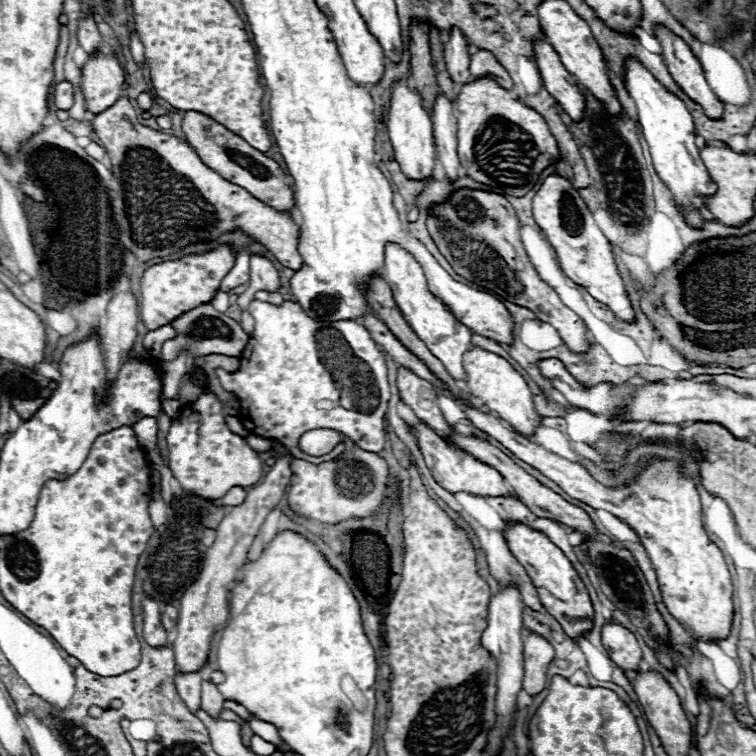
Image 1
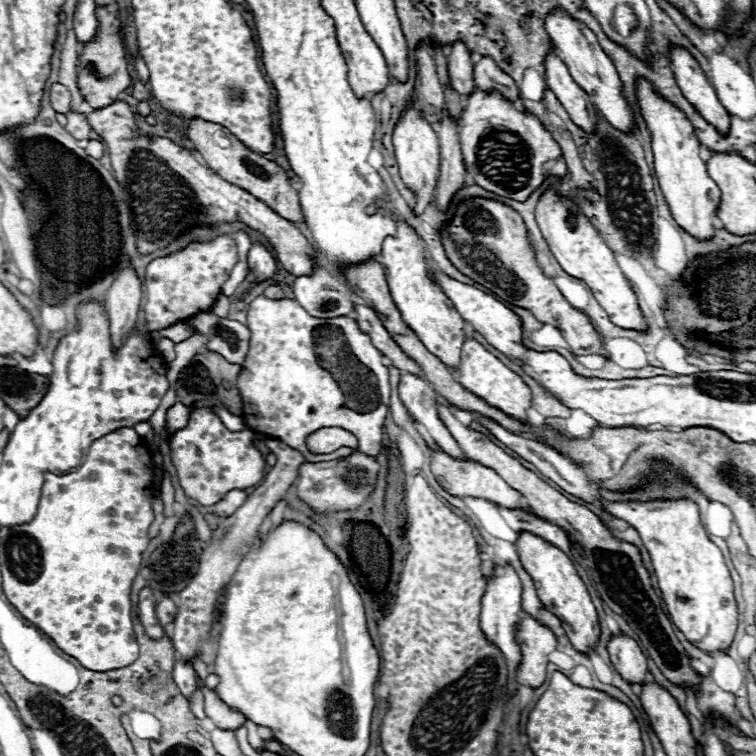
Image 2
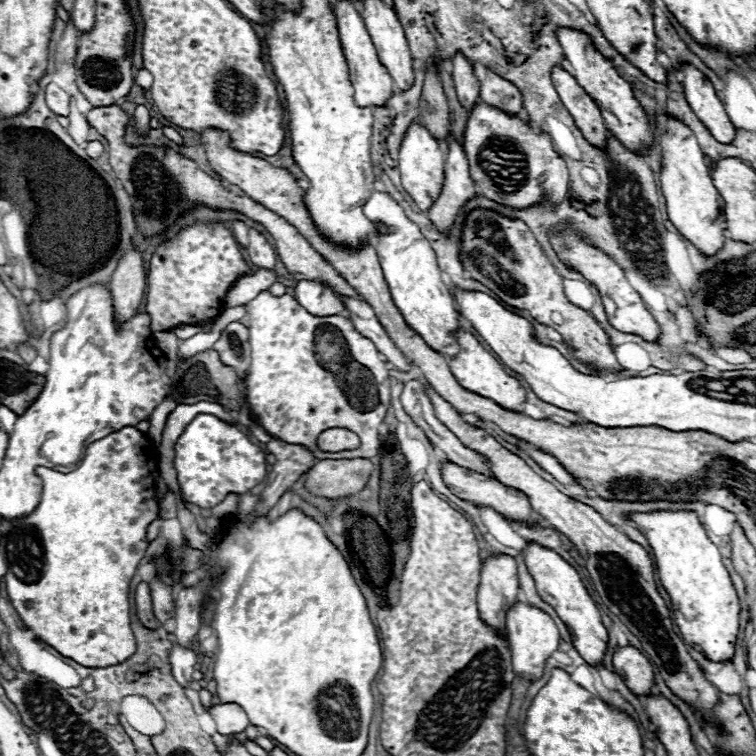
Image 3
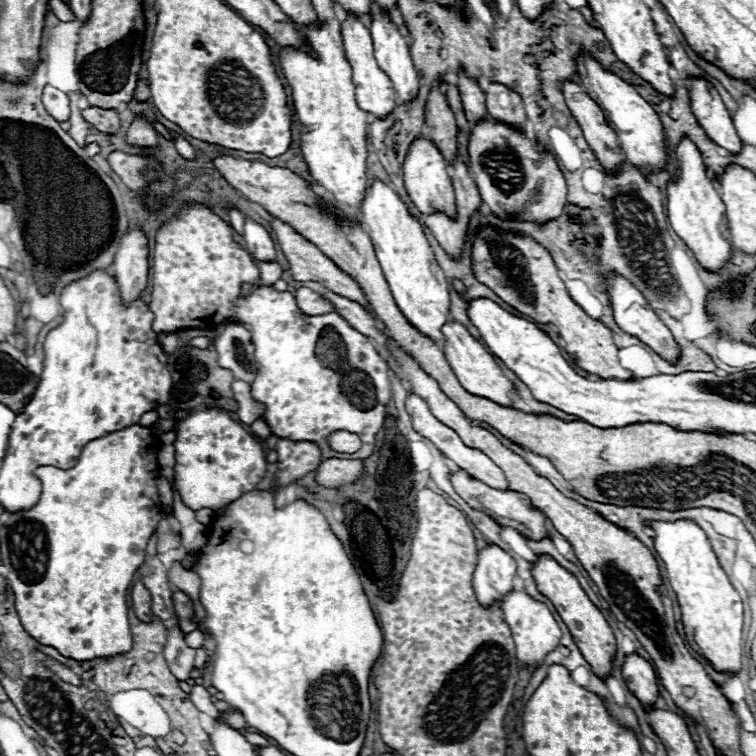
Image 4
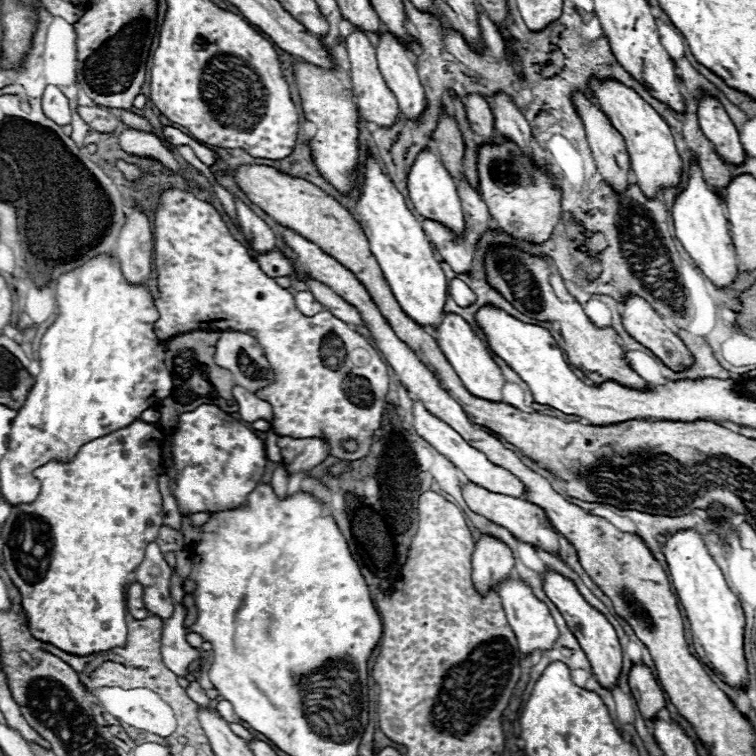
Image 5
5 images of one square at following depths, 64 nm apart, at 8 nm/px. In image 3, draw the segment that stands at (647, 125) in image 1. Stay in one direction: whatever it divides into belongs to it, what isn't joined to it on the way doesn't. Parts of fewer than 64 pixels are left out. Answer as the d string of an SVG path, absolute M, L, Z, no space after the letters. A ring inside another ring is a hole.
M654 114L654 128L658 132L656 144L662 154L660 170L660 190L666 198L668 218L672 224L704 254L714 254L724 244L724 228L714 224L722 214L722 196L716 190L710 168L702 160L702 150L692 134L692 130L682 122L666 114Z

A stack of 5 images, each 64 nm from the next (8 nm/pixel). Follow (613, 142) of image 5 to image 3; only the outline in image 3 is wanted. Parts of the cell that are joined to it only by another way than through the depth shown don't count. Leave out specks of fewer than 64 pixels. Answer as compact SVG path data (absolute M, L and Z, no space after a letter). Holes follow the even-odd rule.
M554 66L550 78L562 104L574 118L576 126L582 130L584 138L596 146L604 146L606 126L596 102L582 90L582 86L578 86L572 74L566 72L562 66Z

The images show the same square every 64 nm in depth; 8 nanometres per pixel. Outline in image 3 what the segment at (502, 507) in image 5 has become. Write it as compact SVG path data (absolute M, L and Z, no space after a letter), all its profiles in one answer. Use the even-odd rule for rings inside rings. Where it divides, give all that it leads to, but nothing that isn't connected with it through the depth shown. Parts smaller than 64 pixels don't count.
M442 462L440 474L442 474L444 484L448 486L448 490L450 490L454 496L458 496L458 498L462 498L462 500L466 500L466 502L490 506L490 508L494 508L496 512L500 512L502 516L508 516L508 518L514 518L514 520L534 522L532 512L530 512L528 498L526 498L526 494L522 494L520 490L508 488L508 486L504 486L500 480L496 480L496 478L478 474L478 472L474 472L474 470L466 470L466 468L462 468L462 466L454 464L454 462Z

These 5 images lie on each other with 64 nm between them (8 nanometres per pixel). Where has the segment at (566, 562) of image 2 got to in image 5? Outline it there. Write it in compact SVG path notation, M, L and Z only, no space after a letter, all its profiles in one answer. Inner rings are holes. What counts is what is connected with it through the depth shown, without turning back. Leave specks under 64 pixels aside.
M546 568L544 576L542 576L542 582L544 582L542 588L544 588L546 596L560 610L560 614L564 616L568 628L572 630L572 634L576 636L580 648L584 650L588 662L592 664L592 672L594 672L596 680L600 682L600 686L610 688L612 684L616 684L618 674L620 674L620 668L622 668L622 648L620 648L620 642L618 642L618 636L616 636L612 624L606 620L604 614L600 614L594 606L590 606L584 600L584 596L578 592L576 584L570 578L558 574L552 568Z

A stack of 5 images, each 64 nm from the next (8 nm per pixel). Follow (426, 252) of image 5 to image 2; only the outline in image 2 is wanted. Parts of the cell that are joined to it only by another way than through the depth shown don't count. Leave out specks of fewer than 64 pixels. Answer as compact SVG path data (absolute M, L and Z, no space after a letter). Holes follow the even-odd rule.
M396 218L398 222L398 236L388 236L382 242L382 252L380 252L380 266L384 270L386 282L390 286L392 300L396 308L400 310L404 322L418 334L420 342L442 362L446 362L448 368L458 372L458 362L460 362L460 352L462 352L462 342L466 340L464 332L464 322L460 314L454 310L452 302L446 298L446 294L434 286L428 278L428 264L424 262L424 242L416 236L416 232L404 224L404 220Z

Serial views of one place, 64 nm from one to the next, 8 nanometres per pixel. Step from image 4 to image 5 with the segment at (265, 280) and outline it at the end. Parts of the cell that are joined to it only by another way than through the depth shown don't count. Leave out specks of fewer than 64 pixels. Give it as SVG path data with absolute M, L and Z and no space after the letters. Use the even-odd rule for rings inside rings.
M272 250L270 254L256 254L256 262L262 266L262 272L270 278L278 276L290 276L292 274L292 264L286 260L278 250Z

